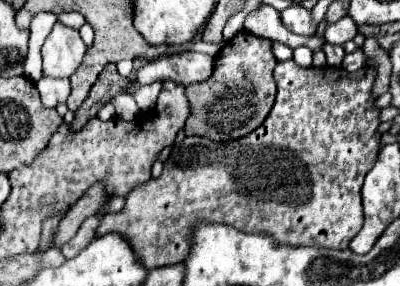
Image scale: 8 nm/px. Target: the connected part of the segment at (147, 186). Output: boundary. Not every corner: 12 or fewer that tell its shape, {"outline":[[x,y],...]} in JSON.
{"outline":[[277,62],[231,142],[173,144],[97,236],[147,270],[199,220],[345,250],[379,154],[377,72]]}

